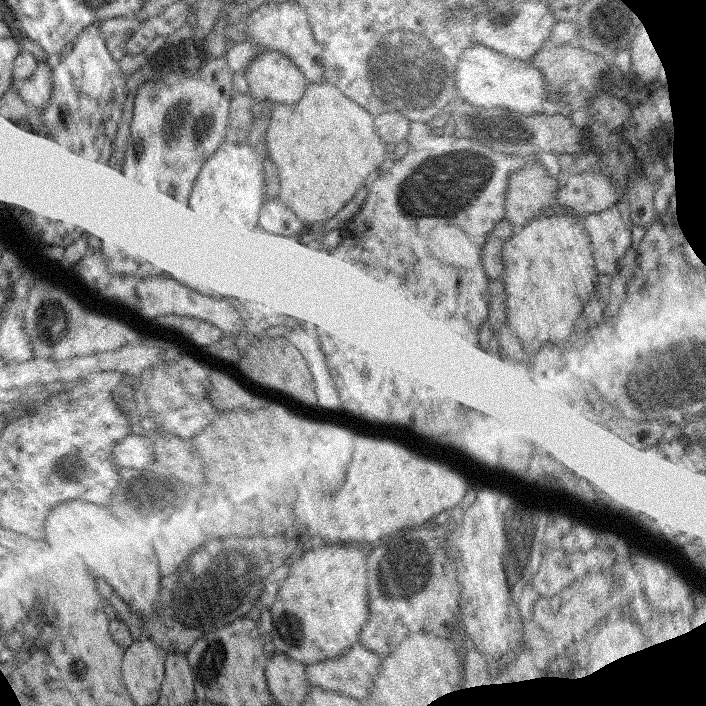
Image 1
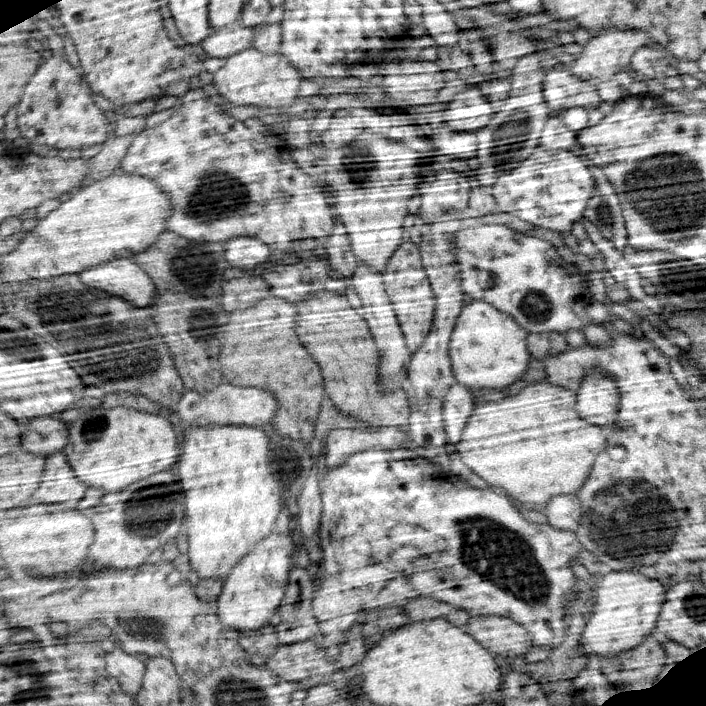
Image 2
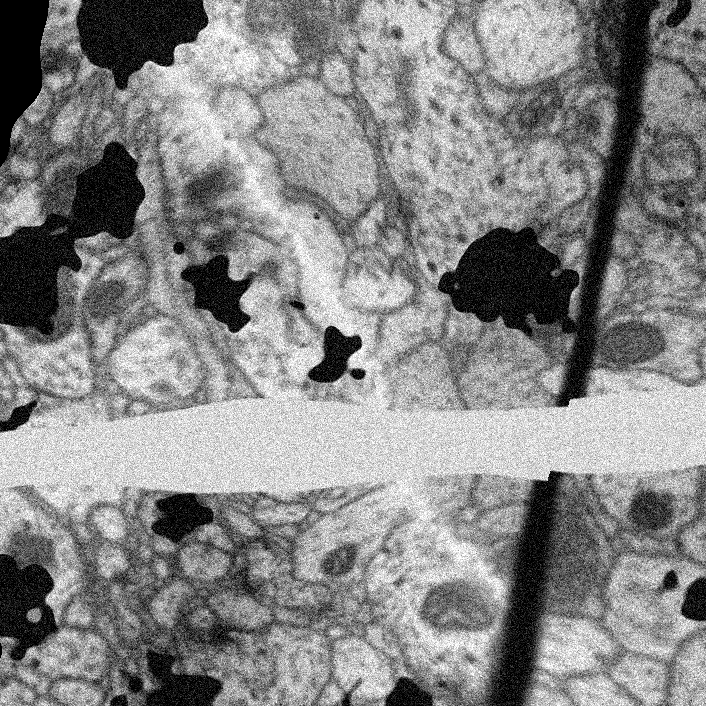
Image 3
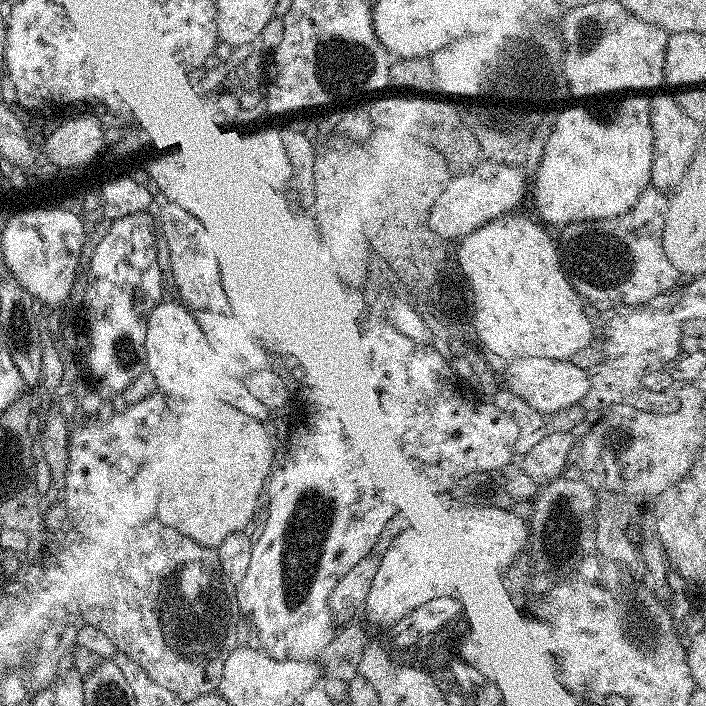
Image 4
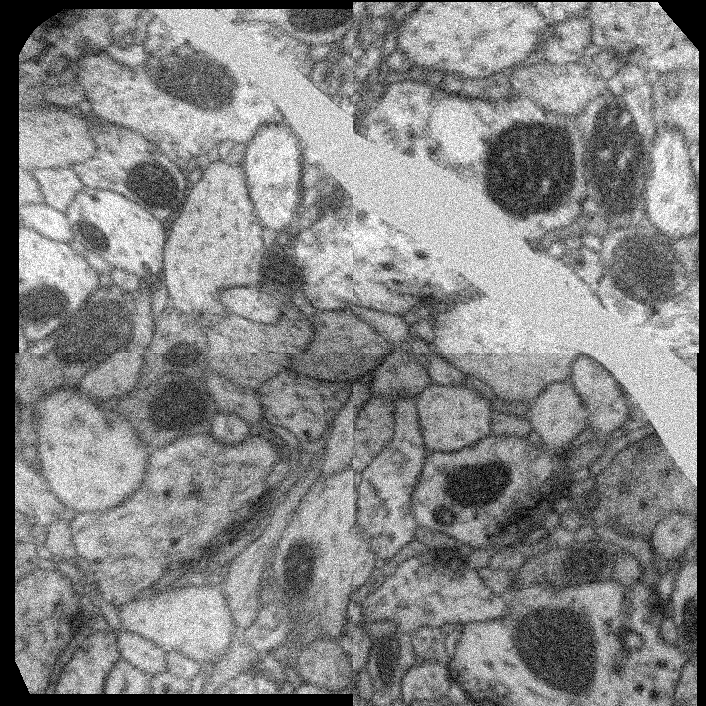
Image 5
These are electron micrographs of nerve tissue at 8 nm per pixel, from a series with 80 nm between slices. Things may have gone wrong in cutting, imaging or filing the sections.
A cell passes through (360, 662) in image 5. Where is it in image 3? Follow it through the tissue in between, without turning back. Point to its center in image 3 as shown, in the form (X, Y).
(203, 563)

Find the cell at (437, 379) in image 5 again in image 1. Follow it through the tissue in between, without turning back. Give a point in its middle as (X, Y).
(273, 216)

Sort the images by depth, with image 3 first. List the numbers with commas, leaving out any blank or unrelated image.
3, 4, 2, 1, 5

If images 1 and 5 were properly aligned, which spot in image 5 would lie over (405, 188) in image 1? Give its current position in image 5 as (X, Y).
(517, 211)

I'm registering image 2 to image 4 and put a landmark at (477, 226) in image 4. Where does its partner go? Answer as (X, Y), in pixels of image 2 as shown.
(228, 429)

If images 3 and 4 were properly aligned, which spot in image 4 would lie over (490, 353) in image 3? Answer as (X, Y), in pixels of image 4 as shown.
(403, 259)

